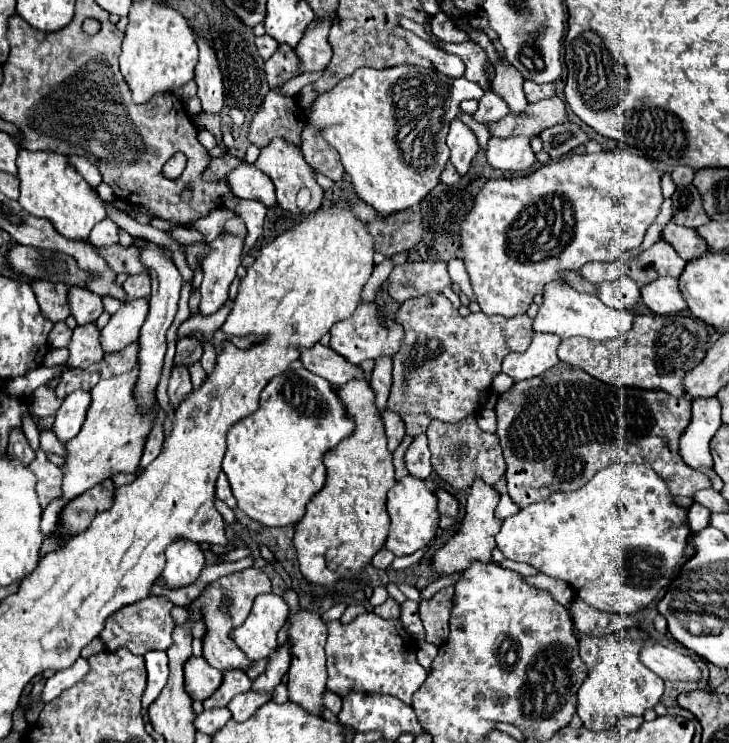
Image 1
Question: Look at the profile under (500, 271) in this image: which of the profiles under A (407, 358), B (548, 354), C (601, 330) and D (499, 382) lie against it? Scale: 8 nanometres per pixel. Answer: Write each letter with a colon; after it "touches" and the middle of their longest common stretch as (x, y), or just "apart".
A: touches (502, 315)
B: apart
C: touches (549, 282)
D: apart

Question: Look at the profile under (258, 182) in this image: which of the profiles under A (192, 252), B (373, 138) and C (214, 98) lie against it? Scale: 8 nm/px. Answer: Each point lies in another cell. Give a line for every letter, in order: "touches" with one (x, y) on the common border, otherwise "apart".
A: apart
B: apart
C: apart

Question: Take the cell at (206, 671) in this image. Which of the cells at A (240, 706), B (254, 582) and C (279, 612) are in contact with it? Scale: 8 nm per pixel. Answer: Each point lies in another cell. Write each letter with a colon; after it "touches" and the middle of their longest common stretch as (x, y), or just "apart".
A: apart
B: touches (210, 664)
C: apart

